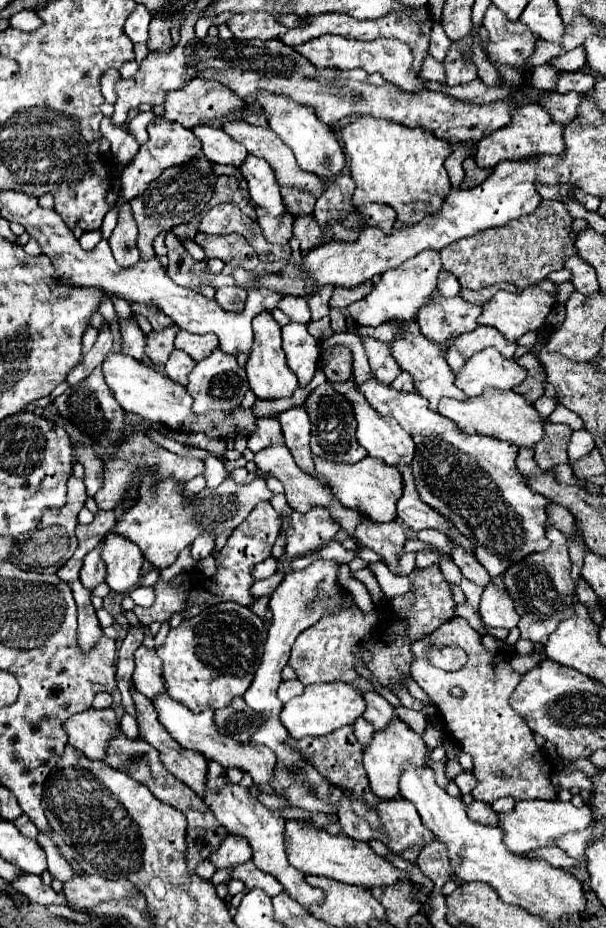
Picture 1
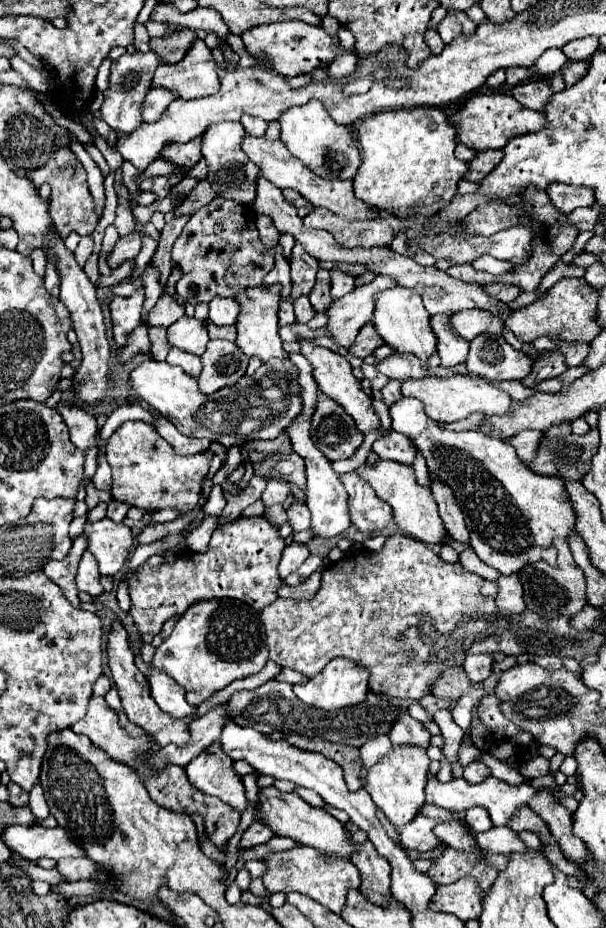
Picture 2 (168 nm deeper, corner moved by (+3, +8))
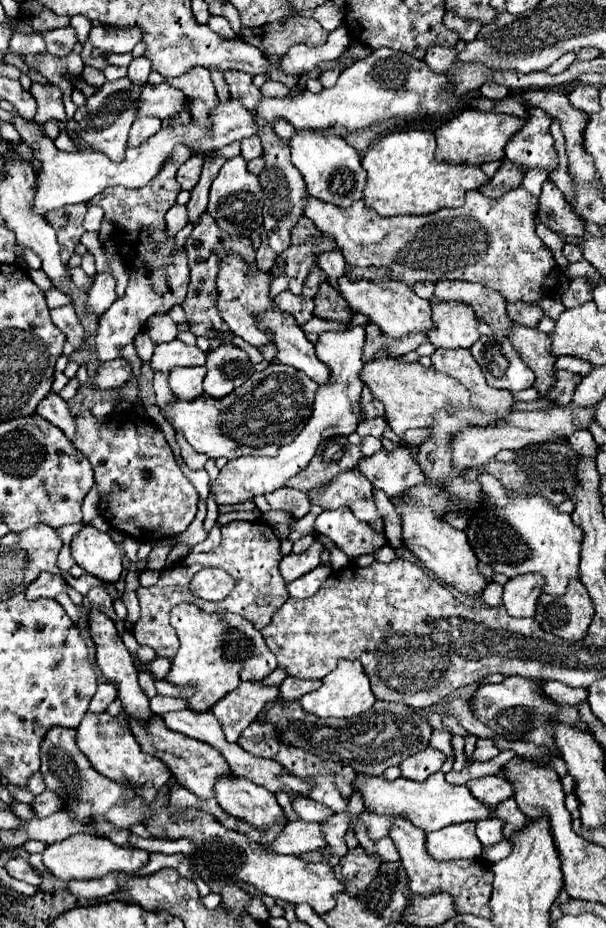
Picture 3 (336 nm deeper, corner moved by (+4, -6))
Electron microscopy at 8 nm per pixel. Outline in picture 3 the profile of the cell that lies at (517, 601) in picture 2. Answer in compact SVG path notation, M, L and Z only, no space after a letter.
M525 574L509 580L503 588L503 606L513 618L527 618L535 614L537 596L541 594L541 576Z

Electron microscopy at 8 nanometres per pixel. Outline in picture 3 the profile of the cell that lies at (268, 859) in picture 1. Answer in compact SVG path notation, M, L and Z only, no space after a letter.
M153 716L153 724L149 724L149 728L137 728L137 724L131 724L131 730L133 730L139 746L145 752L161 758L169 766L173 776L177 776L177 784L181 784L183 788L193 792L197 798L203 798L203 800L213 798L217 780L223 776L231 776L231 770L225 764L225 758L211 744L181 736L179 732L169 732L169 728L165 728L165 722L161 720L161 716Z

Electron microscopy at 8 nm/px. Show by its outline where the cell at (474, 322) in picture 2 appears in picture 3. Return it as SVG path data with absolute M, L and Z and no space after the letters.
M433 308L433 322L435 330L427 338L435 348L470 349L480 338L473 308Z

